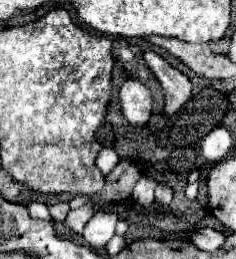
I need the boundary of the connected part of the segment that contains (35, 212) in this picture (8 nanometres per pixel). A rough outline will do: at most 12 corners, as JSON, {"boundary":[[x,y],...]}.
{"boundary":[[26,204],[30,218],[50,220],[46,204]]}

